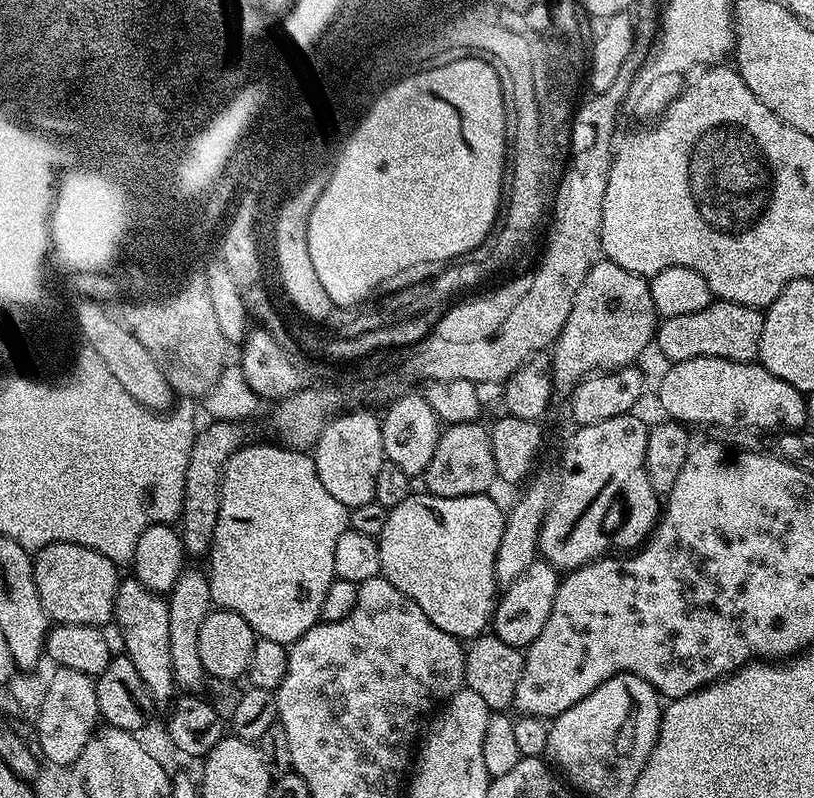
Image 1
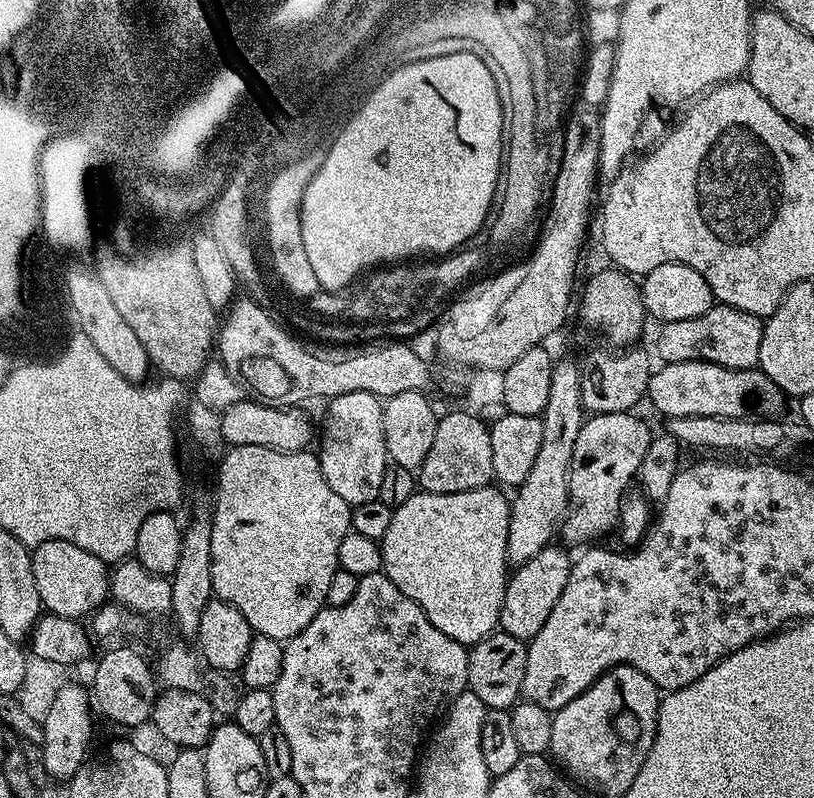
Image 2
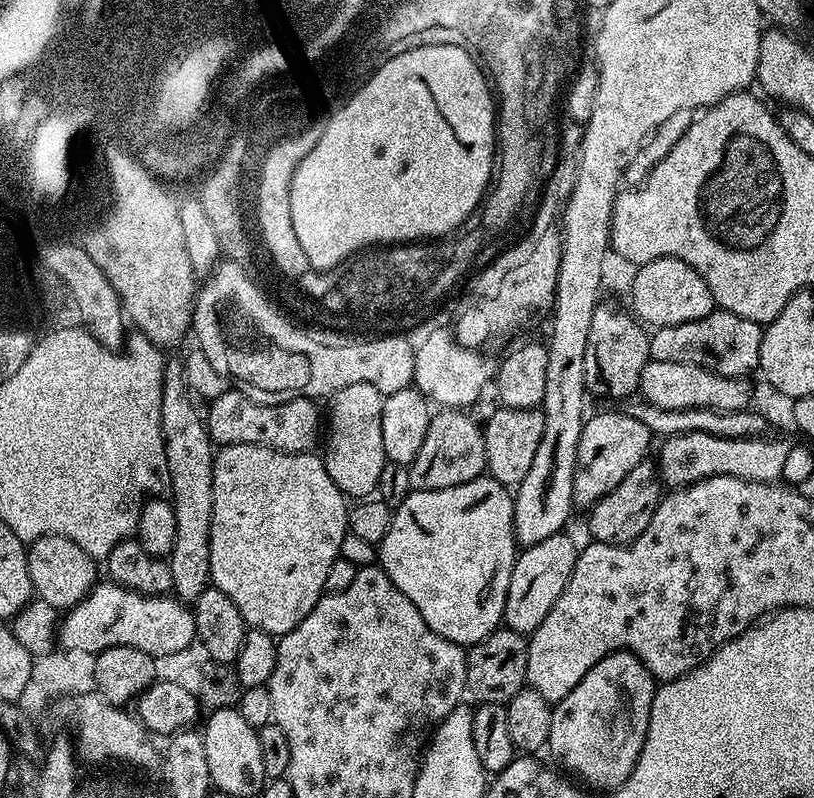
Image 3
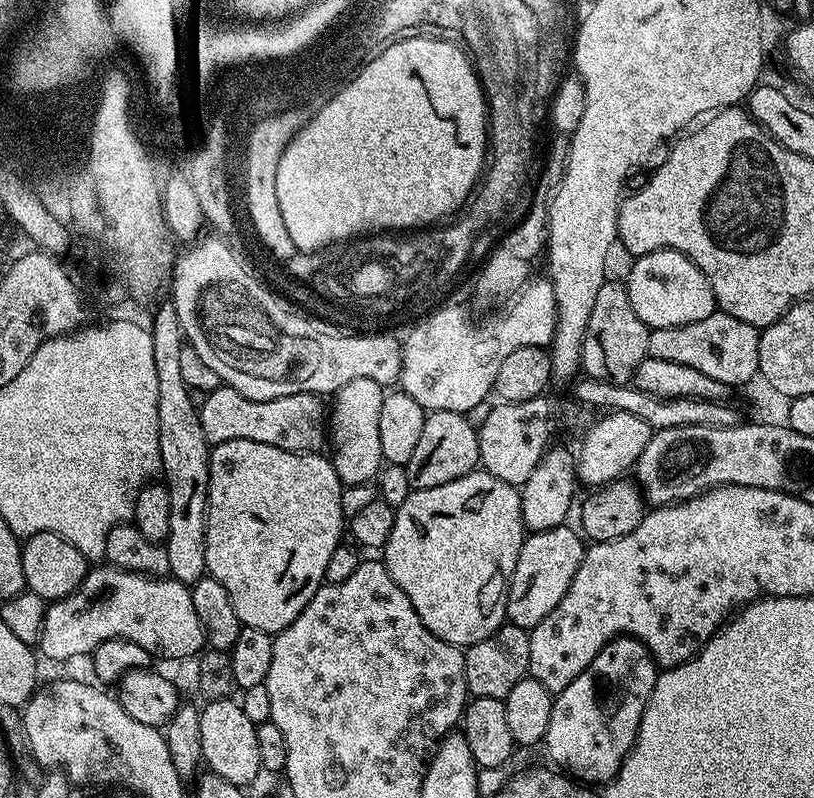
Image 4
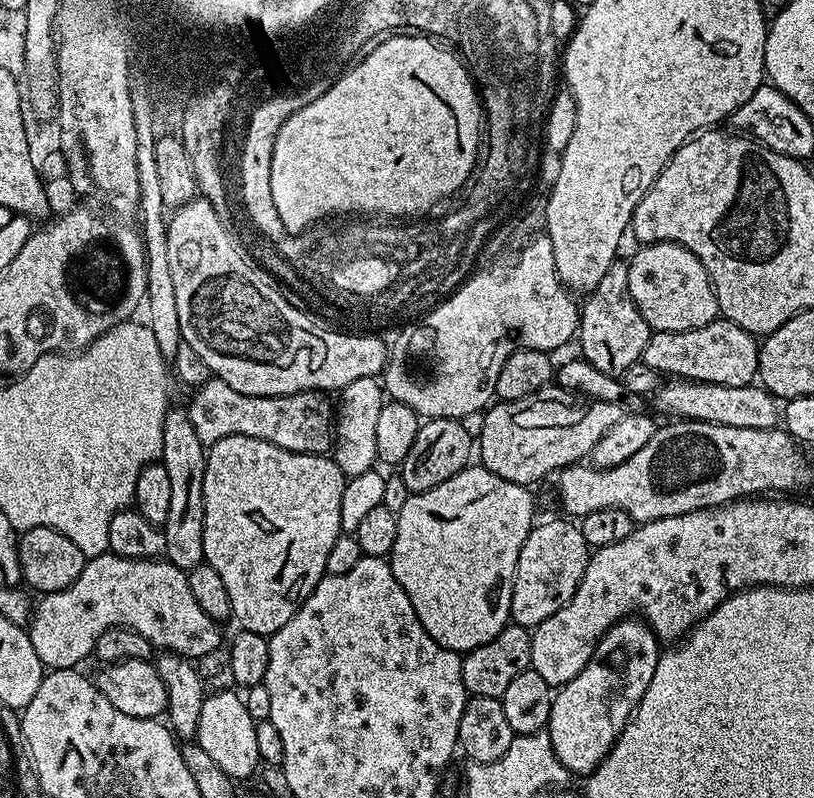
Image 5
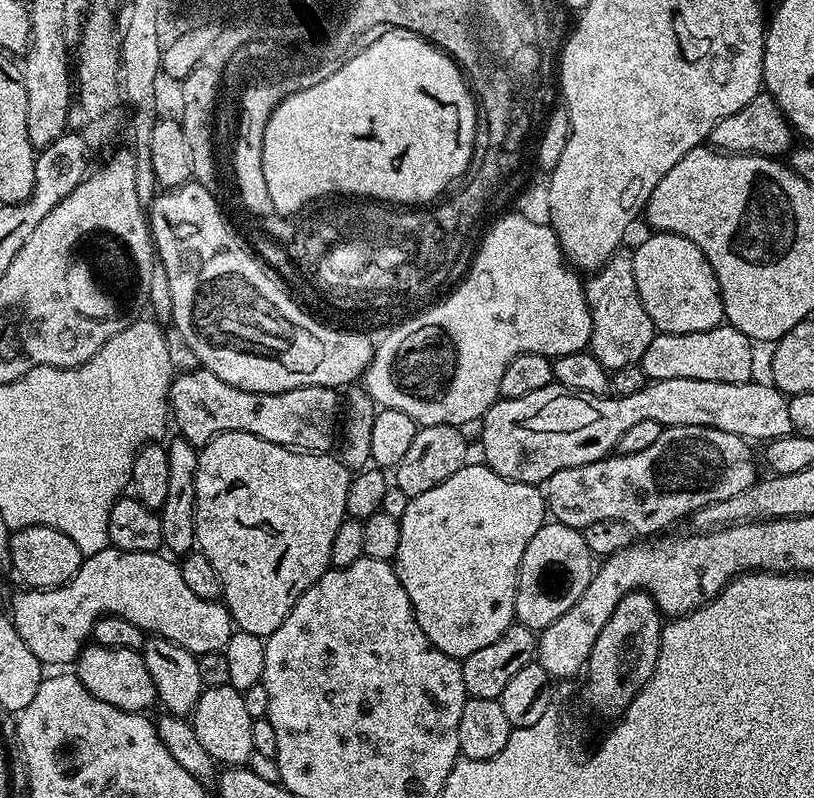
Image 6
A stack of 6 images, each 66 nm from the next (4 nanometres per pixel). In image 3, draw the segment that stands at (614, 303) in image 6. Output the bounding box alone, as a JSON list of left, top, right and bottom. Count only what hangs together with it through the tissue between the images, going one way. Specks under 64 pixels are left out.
[586,302,650,402]

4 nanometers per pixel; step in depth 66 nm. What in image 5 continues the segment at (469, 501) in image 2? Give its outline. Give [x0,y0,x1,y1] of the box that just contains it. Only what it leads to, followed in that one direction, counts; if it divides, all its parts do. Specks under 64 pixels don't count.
[390,466,537,654]

